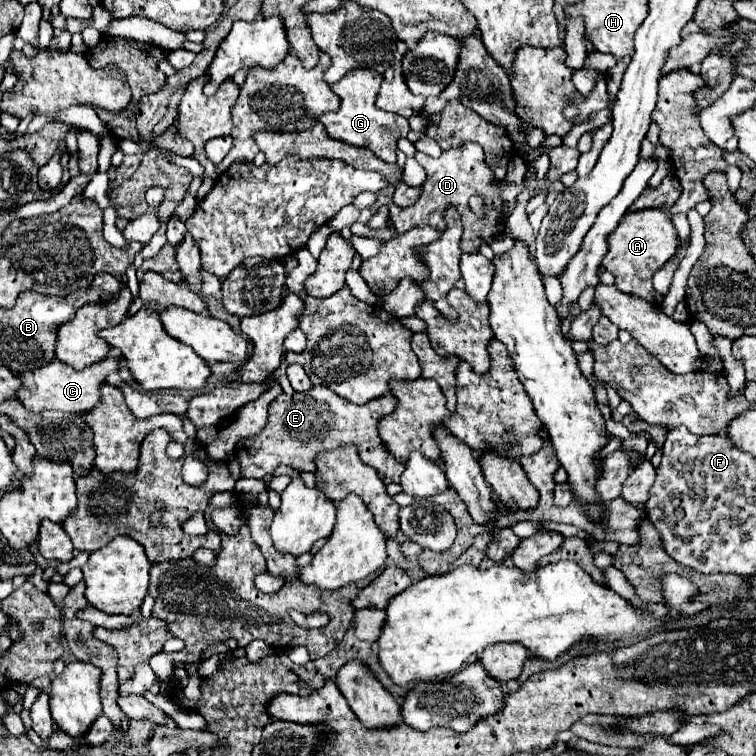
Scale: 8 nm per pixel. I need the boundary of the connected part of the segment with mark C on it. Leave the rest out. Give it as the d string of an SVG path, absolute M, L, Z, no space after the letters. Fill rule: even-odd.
M107 358L103 362L97 362L85 370L75 370L65 362L53 360L51 364L35 370L35 372L25 372L19 374L23 386L17 392L17 398L23 402L25 408L33 412L43 412L43 410L61 410L61 412L77 412L83 414L85 410L93 410L97 402L101 402L101 384L105 378L119 370L119 360L117 358Z

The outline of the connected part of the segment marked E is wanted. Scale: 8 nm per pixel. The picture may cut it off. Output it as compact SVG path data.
M313 386L307 392L293 392L293 394L285 394L283 392L281 396L277 396L271 402L271 406L269 406L269 420L267 420L267 426L261 430L261 434L257 434L253 438L247 438L247 440L241 440L237 444L237 448L235 448L237 458L241 462L243 478L257 478L257 480L261 480L265 474L271 474L277 466L293 466L299 472L313 472L315 474L315 458L317 458L319 452L329 452L329 450L335 450L339 446L345 446L349 442L349 444L355 444L361 460L367 462L369 466L373 466L377 470L379 478L385 484L399 482L401 470L405 466L393 458L393 454L385 448L385 444L381 442L381 438L377 434L377 422L385 414L391 414L395 408L397 408L397 398L393 398L393 396L375 398L375 400L363 404L363 406L357 406L357 404L351 404L349 400L333 394L333 390L329 390L329 386Z

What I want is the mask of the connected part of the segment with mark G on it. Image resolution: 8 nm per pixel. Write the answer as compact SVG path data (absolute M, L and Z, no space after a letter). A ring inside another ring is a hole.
M353 70L343 76L339 82L331 84L331 90L341 98L341 108L337 112L323 114L319 120L325 124L325 130L331 138L347 142L351 146L371 148L381 160L395 162L397 140L407 136L409 122L400 115L385 110L377 110L377 90L381 86L381 74L375 70Z

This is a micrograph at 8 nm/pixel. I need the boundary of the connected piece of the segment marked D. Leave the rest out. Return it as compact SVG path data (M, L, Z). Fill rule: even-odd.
M463 144L461 148L451 148L451 150L445 150L439 158L431 158L431 156L425 156L425 154L417 154L419 158L419 164L425 168L427 172L427 180L423 182L423 194L421 198L409 206L409 208L399 208L393 204L391 196L389 200L385 202L375 202L371 208L367 210L355 210L353 206L345 206L331 222L329 226L337 232L341 232L341 228L349 226L349 224L355 224L355 222L363 222L367 224L367 220L371 218L371 214L381 206L389 206L389 214L391 214L391 222L397 230L397 234L403 234L411 228L417 228L417 226L433 226L433 228L439 228L439 230L445 230L445 212L447 208L457 208L457 212L461 214L461 220L463 220L463 238L461 238L461 250L463 252L479 252L479 246L487 244L491 246L491 242L501 234L503 226L501 226L501 214L503 210L513 210L517 206L517 196L521 192L525 192L529 180L523 180L521 186L517 186L515 182L505 182L505 180L495 180L493 178L493 172L489 170L489 166L485 164L485 156L483 156L483 150L479 144ZM471 196L483 196L485 202L489 202L487 206L487 218L481 222L471 210L469 210L469 204L467 200Z

